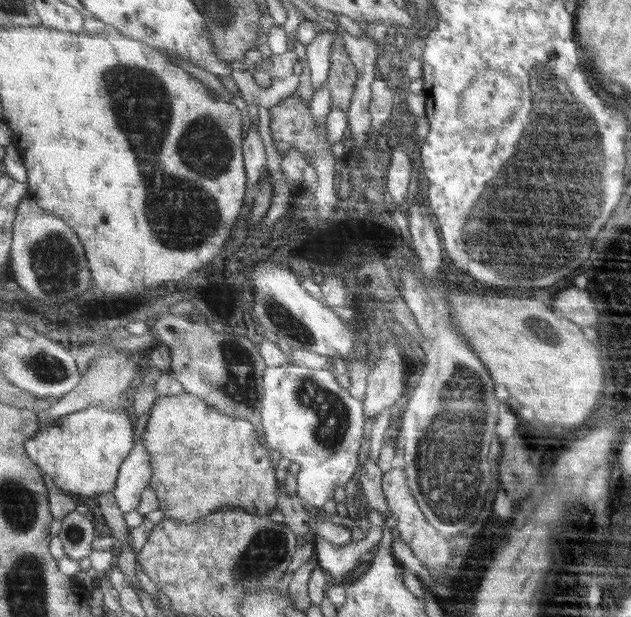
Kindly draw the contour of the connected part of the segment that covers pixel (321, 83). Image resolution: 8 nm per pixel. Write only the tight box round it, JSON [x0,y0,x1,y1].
[307,31,334,91]

